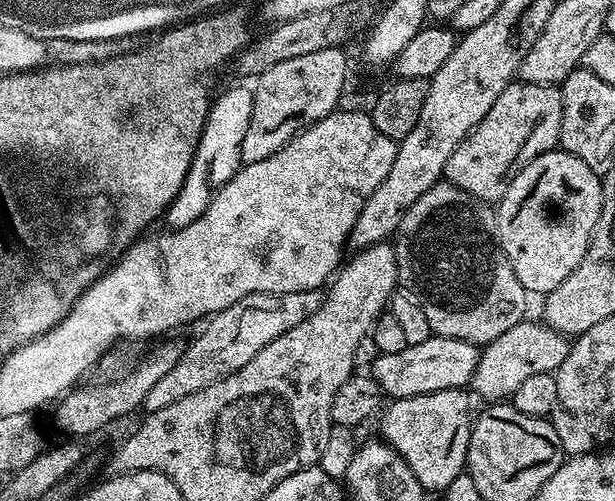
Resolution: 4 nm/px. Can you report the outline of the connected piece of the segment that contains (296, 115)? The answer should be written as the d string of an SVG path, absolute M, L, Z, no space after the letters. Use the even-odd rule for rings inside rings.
M309 55L277 63L277 67L269 67L269 71L265 71L254 82L253 115L249 115L249 127L245 130L245 139L241 139L239 148L239 159L243 165L269 159L269 155L288 145L302 129L308 129L319 121L316 117L305 115L305 91L295 87L295 81L301 75L301 59L309 59Z

